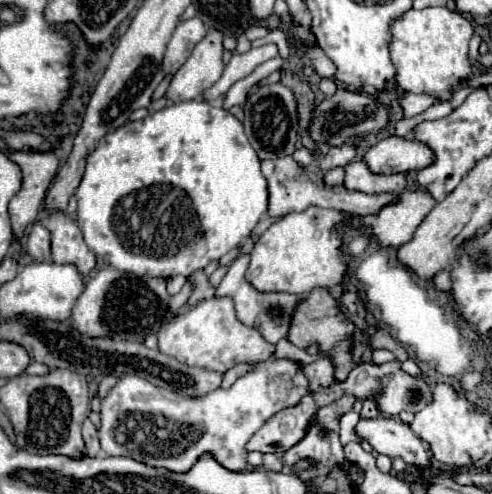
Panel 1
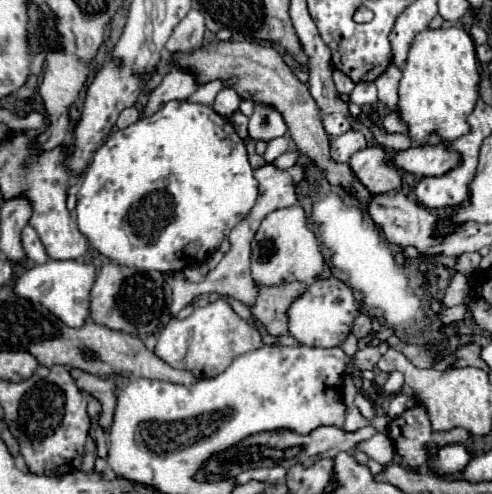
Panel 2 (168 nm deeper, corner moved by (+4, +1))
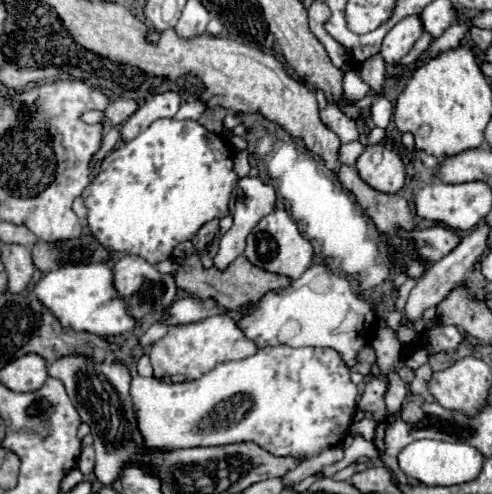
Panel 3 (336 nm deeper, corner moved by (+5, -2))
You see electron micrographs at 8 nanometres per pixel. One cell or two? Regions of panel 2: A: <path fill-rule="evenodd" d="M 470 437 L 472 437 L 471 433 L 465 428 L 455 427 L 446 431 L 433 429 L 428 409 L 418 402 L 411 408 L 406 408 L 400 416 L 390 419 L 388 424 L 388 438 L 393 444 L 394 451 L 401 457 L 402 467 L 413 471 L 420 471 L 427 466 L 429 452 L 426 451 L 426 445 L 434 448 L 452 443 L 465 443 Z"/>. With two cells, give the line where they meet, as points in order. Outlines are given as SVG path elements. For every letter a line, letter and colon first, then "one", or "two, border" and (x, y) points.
A: one

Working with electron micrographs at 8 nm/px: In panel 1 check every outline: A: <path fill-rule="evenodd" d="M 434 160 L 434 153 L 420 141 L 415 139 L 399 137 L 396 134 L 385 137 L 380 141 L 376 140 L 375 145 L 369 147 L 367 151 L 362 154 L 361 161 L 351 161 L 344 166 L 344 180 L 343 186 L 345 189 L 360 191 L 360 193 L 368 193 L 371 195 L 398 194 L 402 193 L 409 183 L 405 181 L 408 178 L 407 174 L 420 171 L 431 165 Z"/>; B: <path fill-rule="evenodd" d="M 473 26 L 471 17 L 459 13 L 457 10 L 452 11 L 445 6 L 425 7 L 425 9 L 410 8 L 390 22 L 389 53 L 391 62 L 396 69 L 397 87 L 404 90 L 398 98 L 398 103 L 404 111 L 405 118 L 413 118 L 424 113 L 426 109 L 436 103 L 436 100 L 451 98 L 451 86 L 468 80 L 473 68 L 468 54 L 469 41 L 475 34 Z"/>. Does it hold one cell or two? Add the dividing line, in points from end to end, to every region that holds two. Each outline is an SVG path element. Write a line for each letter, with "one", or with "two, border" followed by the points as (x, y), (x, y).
A: two, border (362, 159), (372, 172), (383, 174), (403, 172), (406, 174)
B: two, border (404, 92), (426, 92), (433, 95), (436, 99)

